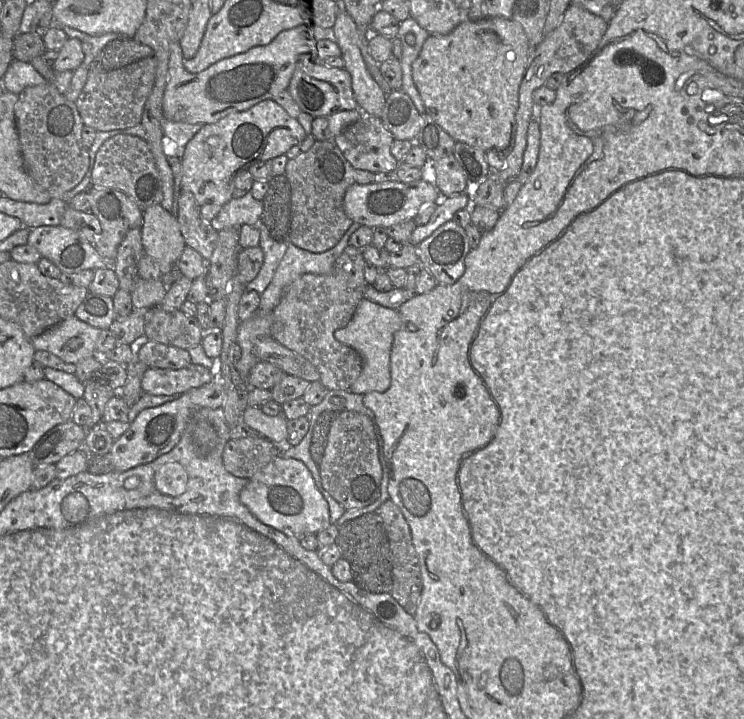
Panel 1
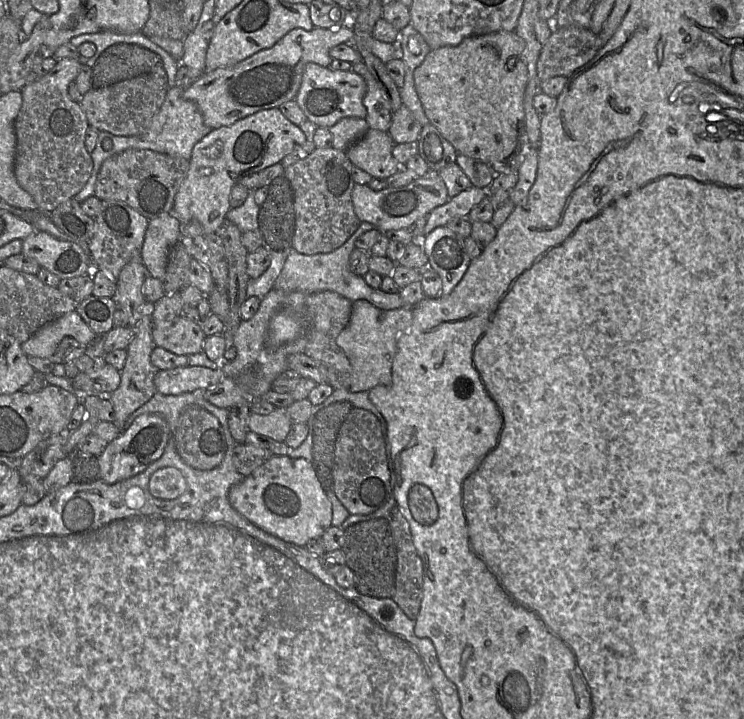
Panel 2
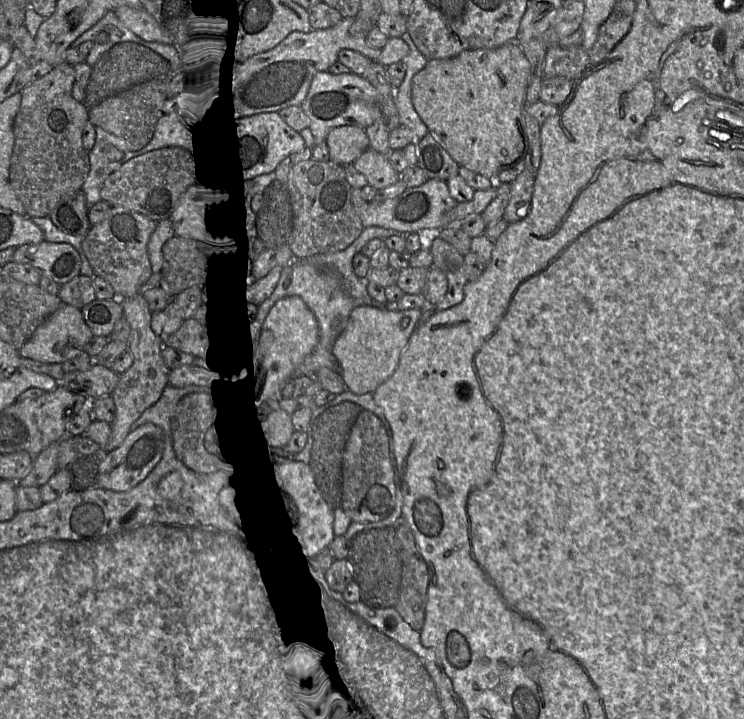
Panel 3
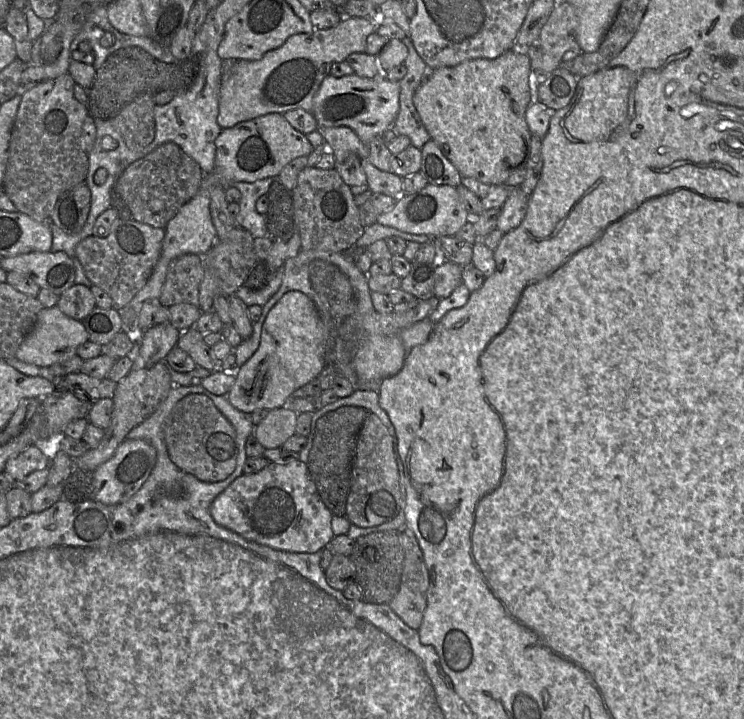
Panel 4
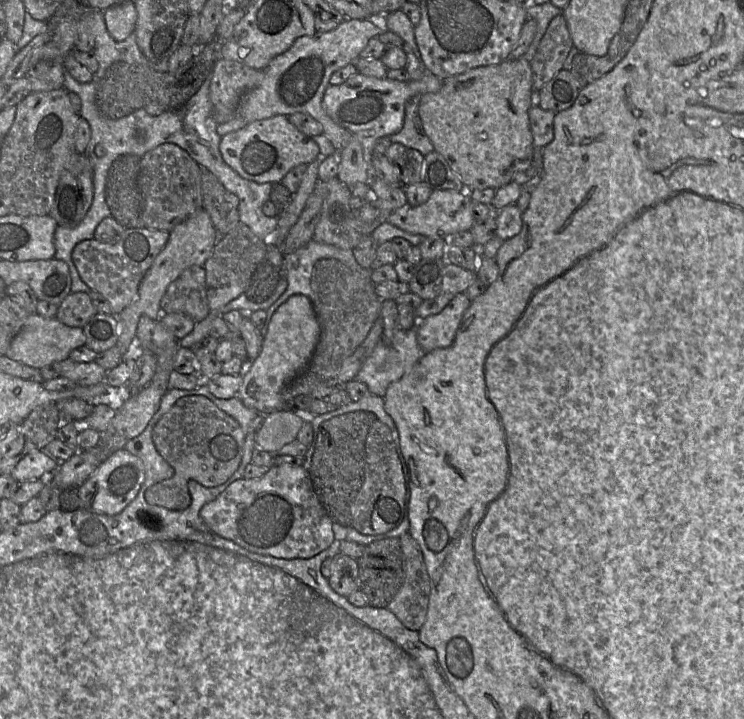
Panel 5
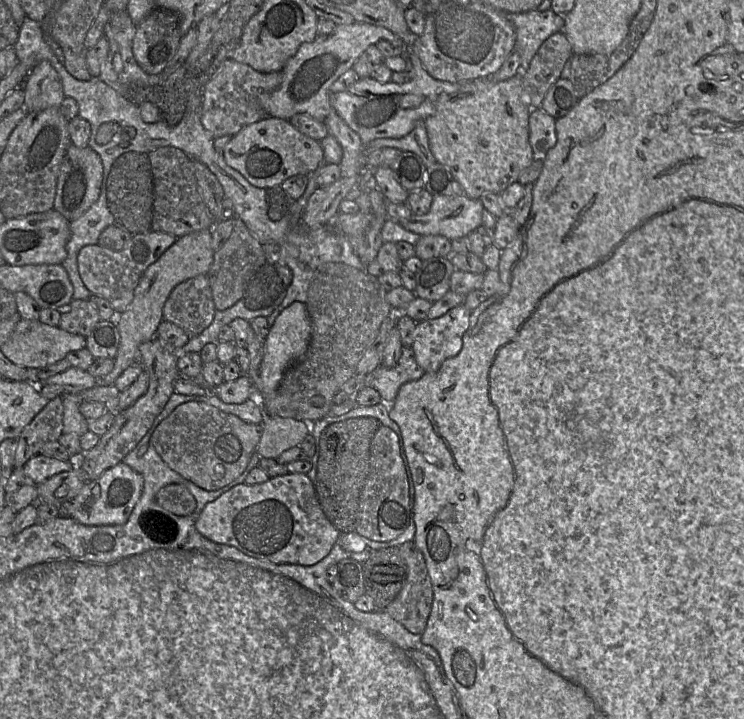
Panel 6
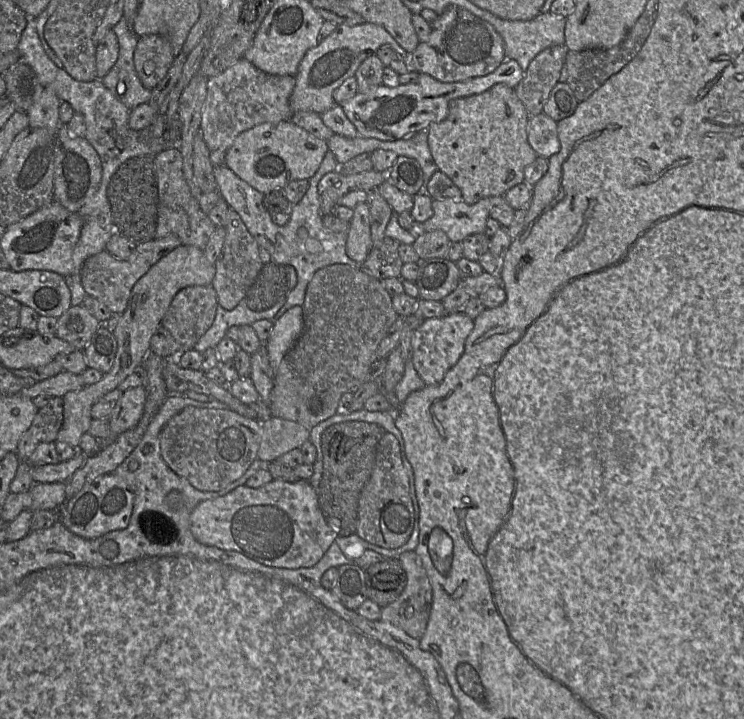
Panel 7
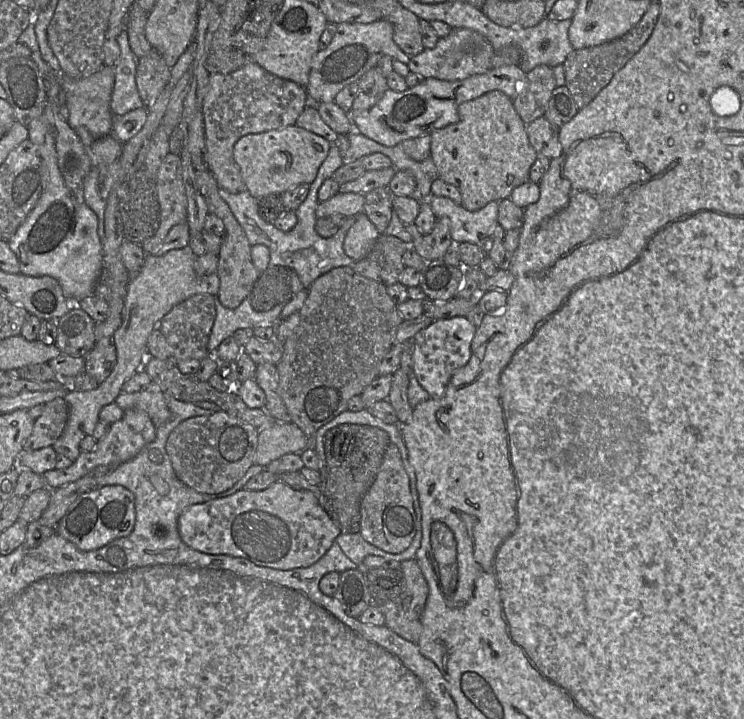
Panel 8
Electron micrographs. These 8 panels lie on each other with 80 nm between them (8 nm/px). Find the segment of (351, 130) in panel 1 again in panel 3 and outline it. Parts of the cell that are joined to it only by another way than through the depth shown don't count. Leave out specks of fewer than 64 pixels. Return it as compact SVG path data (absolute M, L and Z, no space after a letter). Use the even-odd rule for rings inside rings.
M371 148L363 152L353 164L366 177L367 186L370 185L377 190L392 186L401 179L401 174L390 164L388 155L378 153Z

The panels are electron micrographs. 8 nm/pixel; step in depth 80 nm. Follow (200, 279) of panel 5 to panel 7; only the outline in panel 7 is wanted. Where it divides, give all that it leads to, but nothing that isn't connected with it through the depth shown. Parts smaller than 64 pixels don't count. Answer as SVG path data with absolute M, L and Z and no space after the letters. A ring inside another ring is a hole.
M212 285L185 287L173 298L161 325L180 345L181 352L194 350L213 324L217 305Z

